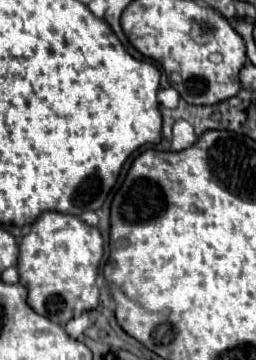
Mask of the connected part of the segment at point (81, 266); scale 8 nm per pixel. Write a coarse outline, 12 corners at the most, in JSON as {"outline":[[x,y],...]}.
{"outline":[[43,212],[19,246],[31,308],[69,322],[97,280],[101,232]]}

